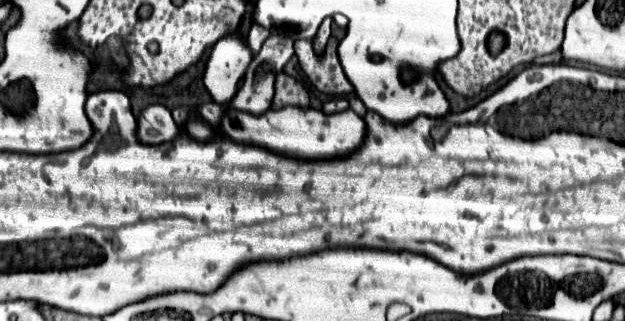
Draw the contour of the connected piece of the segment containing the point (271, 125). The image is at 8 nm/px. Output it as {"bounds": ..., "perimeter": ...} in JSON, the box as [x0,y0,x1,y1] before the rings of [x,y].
{"bounds":[220,107,366,159],"perimeter":[[[284,107],[278,111],[268,109],[264,115],[250,115],[242,111],[228,109],[228,113],[222,117],[220,129],[224,135],[232,137],[234,141],[248,141],[256,145],[264,145],[268,149],[276,149],[278,153],[298,157],[298,159],[326,159],[336,155],[348,155],[354,149],[360,147],[366,125],[362,123],[362,117],[358,117],[352,109],[324,115],[318,109],[312,107]]]}

